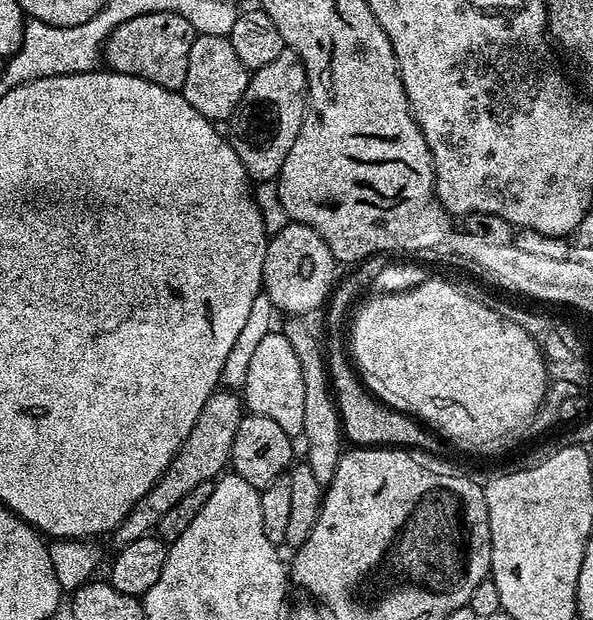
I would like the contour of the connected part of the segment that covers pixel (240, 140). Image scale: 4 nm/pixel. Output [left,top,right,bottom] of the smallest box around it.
[227,47,308,183]

